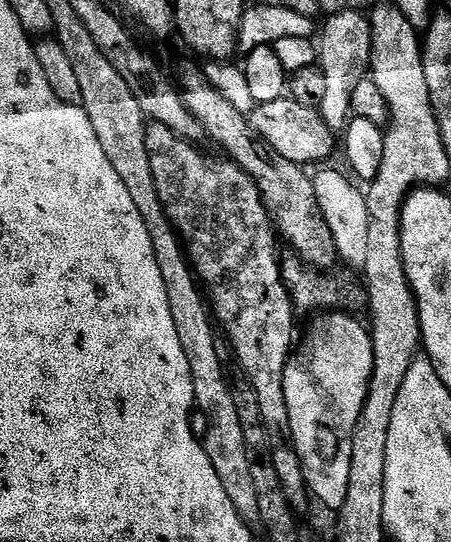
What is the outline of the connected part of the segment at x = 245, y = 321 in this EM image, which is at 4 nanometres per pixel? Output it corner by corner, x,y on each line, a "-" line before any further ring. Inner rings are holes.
146,123
145,141
147,154
151,158
151,174
155,174
155,190
159,190
159,202
176,228
190,265
203,285
213,320
219,325
224,339
233,347
235,363
245,371
251,386
255,386
255,395
259,398
259,414
263,414
267,434
271,434
271,450
275,458
275,471
279,473
279,482
283,482
283,490
290,506
301,510
311,504
311,493
305,487
301,459
291,443
291,418
287,414
287,398
283,394
283,374
295,348
295,309
289,296
289,288
285,284
282,257
277,257
279,237
273,220
255,182
234,160
216,160
215,157
200,152
196,143
179,138
162,124

